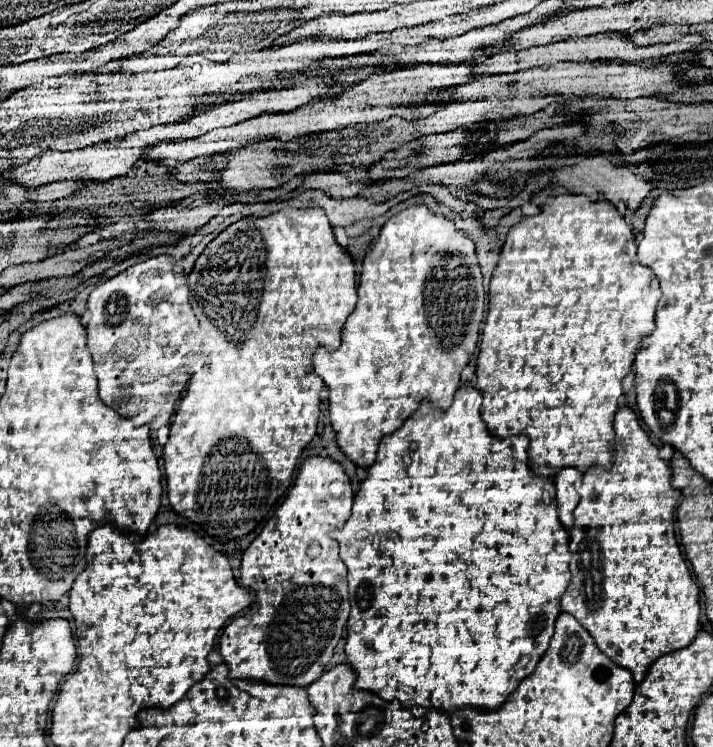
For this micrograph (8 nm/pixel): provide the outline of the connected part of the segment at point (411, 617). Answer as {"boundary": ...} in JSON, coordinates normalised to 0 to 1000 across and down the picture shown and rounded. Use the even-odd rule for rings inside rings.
{"boundary":[[[647,517],[638,527],[638,535],[627,552],[607,549],[604,541],[593,538],[590,546],[551,581],[540,584],[529,602],[526,621],[515,629],[515,640],[506,645],[506,653],[498,664],[495,688],[487,696],[484,707],[473,715],[478,731],[478,750],[484,752],[489,768],[489,806],[492,825],[487,833],[487,862],[484,876],[489,892],[495,892],[501,910],[501,924],[520,924],[532,934],[548,940],[560,937],[565,948],[596,948],[596,950],[621,950],[627,956],[647,948],[672,948],[680,953],[700,950],[714,934],[717,924],[728,913],[748,902],[753,886],[770,867],[776,851],[776,838],[784,825],[784,803],[792,795],[801,766],[798,766],[798,715],[781,693],[778,672],[778,648],[770,640],[756,640],[745,632],[739,621],[739,597],[742,589],[731,581],[717,586],[694,586],[683,578],[683,570],[675,560],[675,525],[663,517]],[[734,878],[742,878],[739,892],[725,892]]]}

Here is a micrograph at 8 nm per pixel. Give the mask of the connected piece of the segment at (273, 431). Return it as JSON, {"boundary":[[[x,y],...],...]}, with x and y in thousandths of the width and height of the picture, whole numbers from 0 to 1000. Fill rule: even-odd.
{"boundary":[[[405,278],[405,281],[386,284],[374,292],[341,292],[335,297],[324,300],[279,343],[279,348],[276,348],[276,353],[273,353],[273,359],[271,359],[271,364],[265,367],[262,375],[265,375],[265,383],[271,388],[268,410],[273,412],[279,431],[293,431],[293,434],[282,434],[282,439],[288,439],[282,444],[285,444],[285,469],[288,469],[288,477],[290,477],[290,487],[279,495],[279,501],[271,503],[271,509],[262,519],[262,527],[254,535],[251,549],[245,552],[237,592],[229,600],[231,637],[234,637],[234,664],[237,664],[240,680],[248,688],[279,701],[285,707],[285,712],[290,712],[290,718],[316,720],[316,723],[335,723],[335,720],[346,718],[349,712],[355,712],[360,707],[360,701],[374,696],[380,691],[383,680],[391,675],[391,669],[397,669],[400,659],[405,656],[405,651],[411,645],[411,632],[419,621],[419,610],[442,584],[445,560],[447,560],[447,538],[450,538],[447,525],[456,519],[456,514],[453,514],[450,506],[445,506],[439,501],[436,477],[450,462],[461,470],[468,470],[477,463],[478,442],[484,436],[484,428],[498,415],[498,407],[501,407],[498,361],[495,361],[492,343],[470,324],[467,305],[464,305],[464,300],[461,300],[461,295],[459,295],[459,289],[450,278],[431,278],[431,281]],[[332,383],[341,383],[341,388],[349,388],[349,391],[369,391],[369,396],[363,396],[363,415],[352,418],[355,431],[346,431],[349,426],[338,420],[341,415],[324,415],[324,410],[318,410],[318,404],[316,404],[316,402],[332,399]]]}

